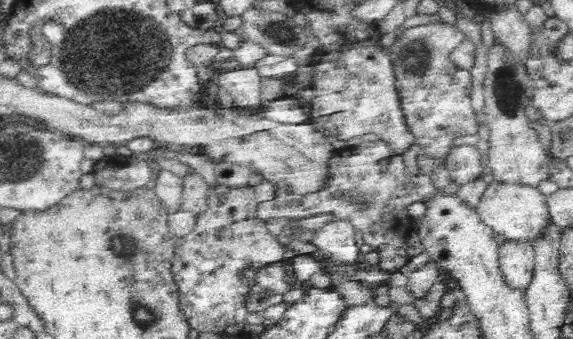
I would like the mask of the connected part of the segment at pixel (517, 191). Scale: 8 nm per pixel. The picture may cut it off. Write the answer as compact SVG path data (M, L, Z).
M495 180L484 190L480 196L477 213L482 222L489 226L496 234L502 234L506 241L512 243L528 243L530 246L545 236L551 222L548 206L548 196L540 193L537 188L522 186L521 184L508 184L503 186Z

